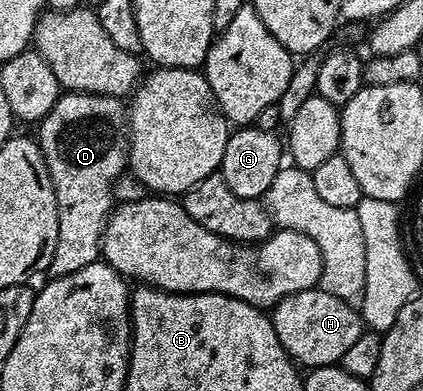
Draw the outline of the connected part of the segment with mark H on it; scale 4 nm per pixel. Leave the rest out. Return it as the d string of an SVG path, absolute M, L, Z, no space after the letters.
M319 286L279 300L271 309L270 319L281 346L297 365L305 364L308 370L339 365L342 354L346 354L366 330L359 311L349 301L334 298L334 294Z

